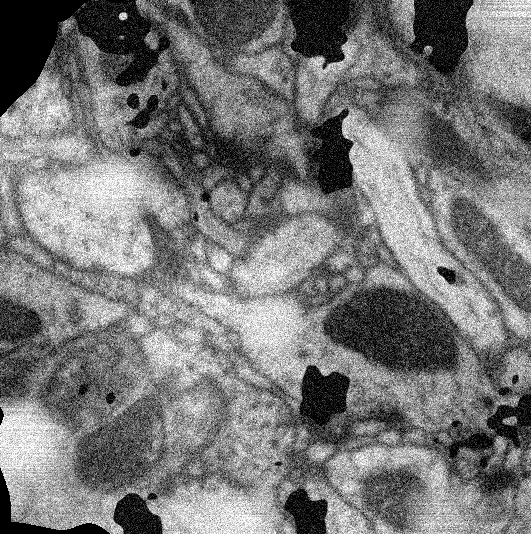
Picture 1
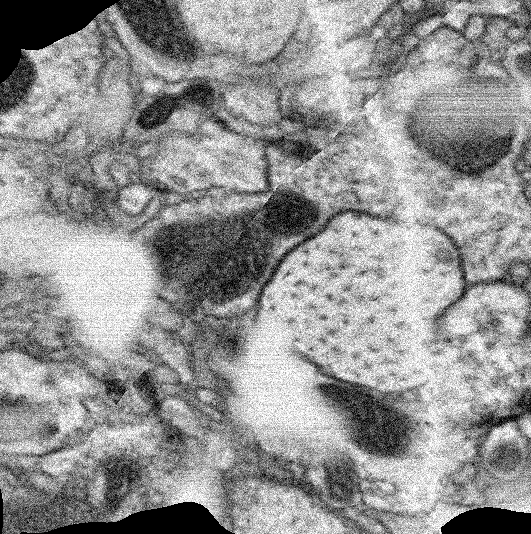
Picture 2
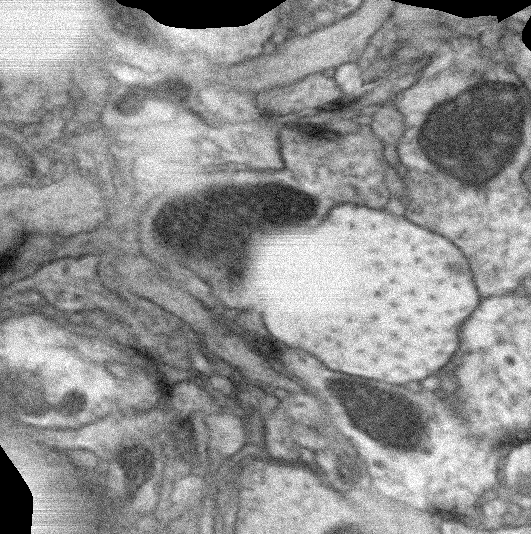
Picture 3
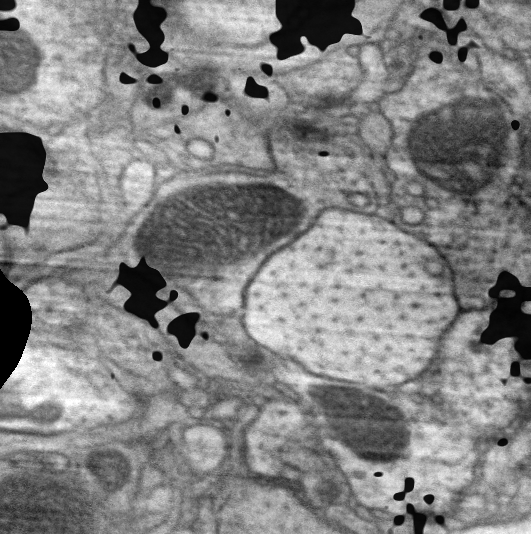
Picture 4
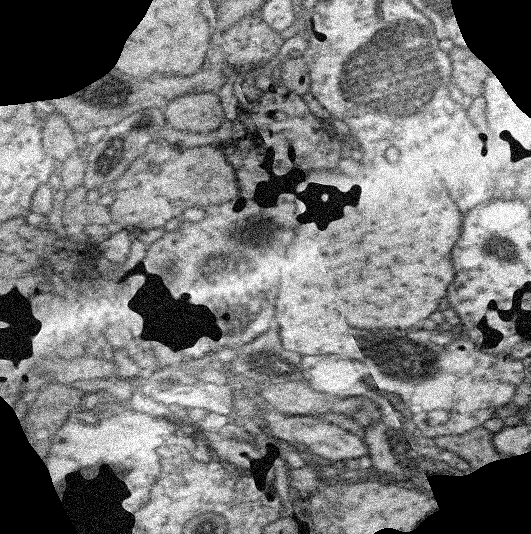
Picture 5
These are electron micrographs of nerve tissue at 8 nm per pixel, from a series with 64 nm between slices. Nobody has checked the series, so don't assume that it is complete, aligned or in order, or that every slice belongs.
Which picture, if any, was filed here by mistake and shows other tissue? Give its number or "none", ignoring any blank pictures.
1

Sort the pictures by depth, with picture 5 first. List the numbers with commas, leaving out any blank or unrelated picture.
5, 2, 3, 4

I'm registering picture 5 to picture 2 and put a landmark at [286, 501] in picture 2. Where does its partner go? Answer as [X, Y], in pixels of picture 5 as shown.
[368, 498]

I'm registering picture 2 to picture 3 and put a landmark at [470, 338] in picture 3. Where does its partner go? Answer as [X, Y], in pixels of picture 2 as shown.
[450, 326]

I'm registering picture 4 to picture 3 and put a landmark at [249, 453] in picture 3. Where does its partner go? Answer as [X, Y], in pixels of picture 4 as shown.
[230, 468]

